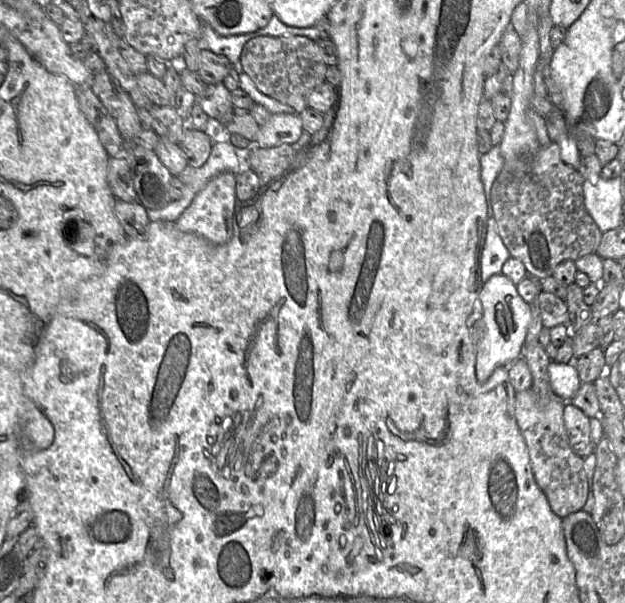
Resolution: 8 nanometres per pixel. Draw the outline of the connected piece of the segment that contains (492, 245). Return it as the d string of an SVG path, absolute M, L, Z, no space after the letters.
M493 212L487 221L487 231L481 254L481 275L483 283L490 277L502 273L504 263L511 257L508 248L500 237Z

